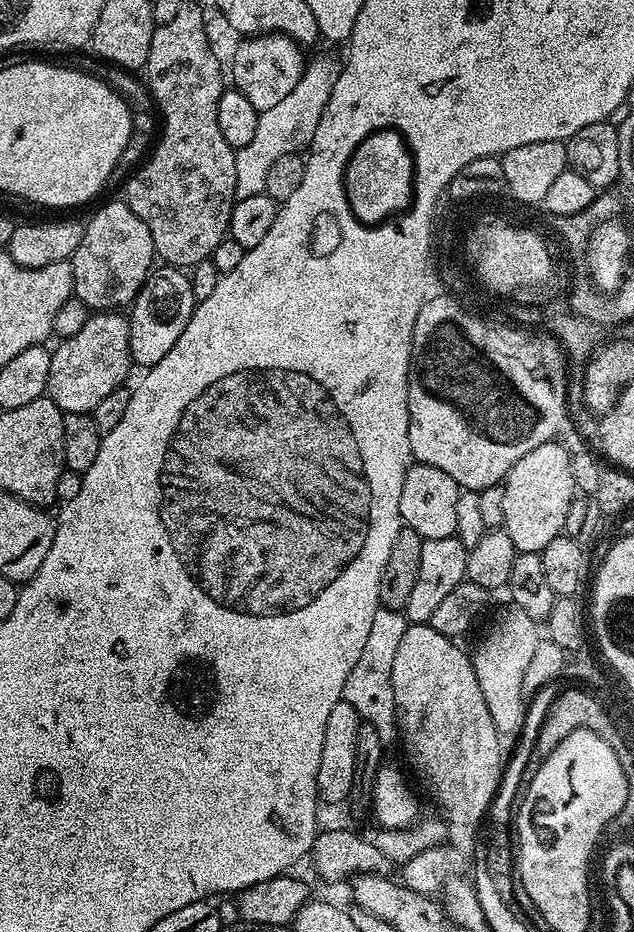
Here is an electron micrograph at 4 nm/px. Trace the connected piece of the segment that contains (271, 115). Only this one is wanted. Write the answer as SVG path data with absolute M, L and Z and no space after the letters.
M316 56L313 60L311 57L305 63L298 86L294 86L294 90L290 90L290 94L286 94L282 102L277 102L274 106L270 106L270 110L260 113L258 131L255 132L253 140L246 146L236 149L234 170L237 200L263 192L266 186L266 174L274 161L282 158L282 154L299 153L311 144L314 130L318 130L318 122L322 118L322 110L326 110L330 102L334 82L338 82L340 77L341 67L341 61L335 60L332 56Z

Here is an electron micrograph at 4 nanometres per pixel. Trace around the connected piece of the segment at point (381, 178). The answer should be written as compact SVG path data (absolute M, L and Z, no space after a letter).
M396 129L368 135L351 155L344 172L344 189L352 213L369 226L407 211L414 195L414 165L407 141Z

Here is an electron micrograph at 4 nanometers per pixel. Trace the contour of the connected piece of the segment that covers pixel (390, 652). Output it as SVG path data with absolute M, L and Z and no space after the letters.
M379 607L374 614L374 622L370 622L370 634L366 637L362 654L354 670L346 678L346 686L342 699L350 702L354 710L358 710L361 721L374 730L378 730L378 738L386 746L392 746L398 740L398 725L396 722L396 703L392 689L394 674L394 657L398 645L402 642L402 634L408 629L408 618L403 612L395 612L389 608Z

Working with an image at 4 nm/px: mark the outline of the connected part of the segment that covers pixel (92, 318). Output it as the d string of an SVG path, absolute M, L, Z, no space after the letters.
M100 310L89 315L86 326L78 334L63 337L57 348L51 349L50 378L46 395L58 405L60 411L91 412L98 402L114 389L121 387L132 364L128 316L116 310Z

